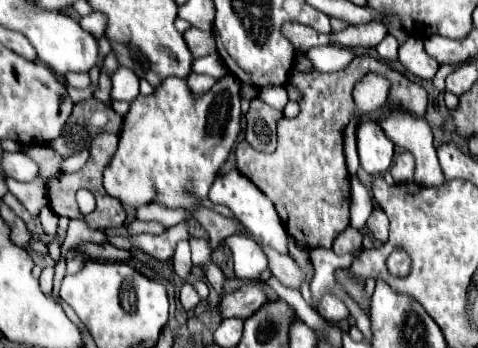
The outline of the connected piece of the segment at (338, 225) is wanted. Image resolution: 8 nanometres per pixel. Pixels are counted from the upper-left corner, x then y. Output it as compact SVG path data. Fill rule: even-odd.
M357 56L345 70L339 72L331 72L331 74L323 74L323 72L293 72L291 74L291 84L295 84L301 92L303 92L303 100L301 100L301 116L297 118L281 118L279 120L279 142L277 142L277 150L273 154L261 154L255 148L251 148L247 144L247 140L241 140L235 148L235 160L237 160L237 170L247 176L273 204L275 210L279 214L279 218L283 220L287 232L305 248L331 248L333 240L337 238L339 232L343 232L349 226L349 172L345 166L345 154L343 154L343 130L349 124L355 106L353 106L353 86L367 74L367 72L375 72L385 76L391 82L391 92L387 98L387 106L403 106L411 112L415 112L417 116L425 116L425 108L427 108L427 92L421 84L411 82L409 78L405 78L403 74L399 74L397 70L389 68L385 62L375 60L371 56Z

